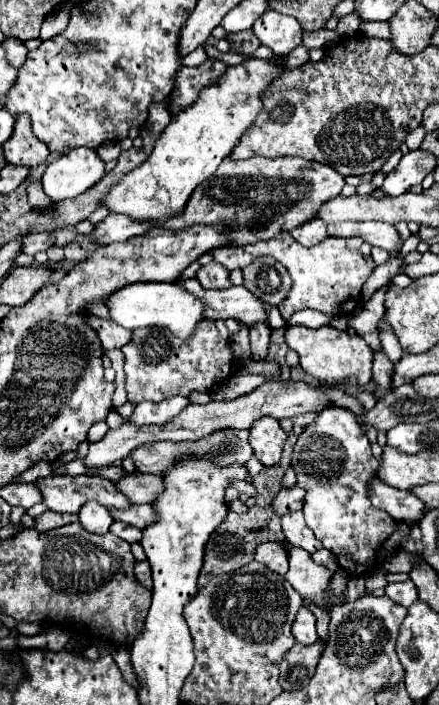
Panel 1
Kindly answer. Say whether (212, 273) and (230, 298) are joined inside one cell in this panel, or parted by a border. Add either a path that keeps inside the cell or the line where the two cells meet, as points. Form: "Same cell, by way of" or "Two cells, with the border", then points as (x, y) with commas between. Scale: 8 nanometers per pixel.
Two cells, with the border (197, 278), (197, 280), (200, 282), (200, 285), (204, 286), (204, 289), (224, 290), (232, 288), (233, 286)

